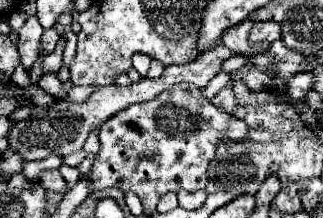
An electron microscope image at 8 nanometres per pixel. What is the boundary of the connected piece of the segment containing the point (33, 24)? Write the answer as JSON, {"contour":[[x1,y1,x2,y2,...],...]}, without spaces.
{"contour":[[28,16,24,28,18,34,18,54,26,70,30,70,38,58,38,44,42,34,44,34,44,28,40,26,38,16]]}

